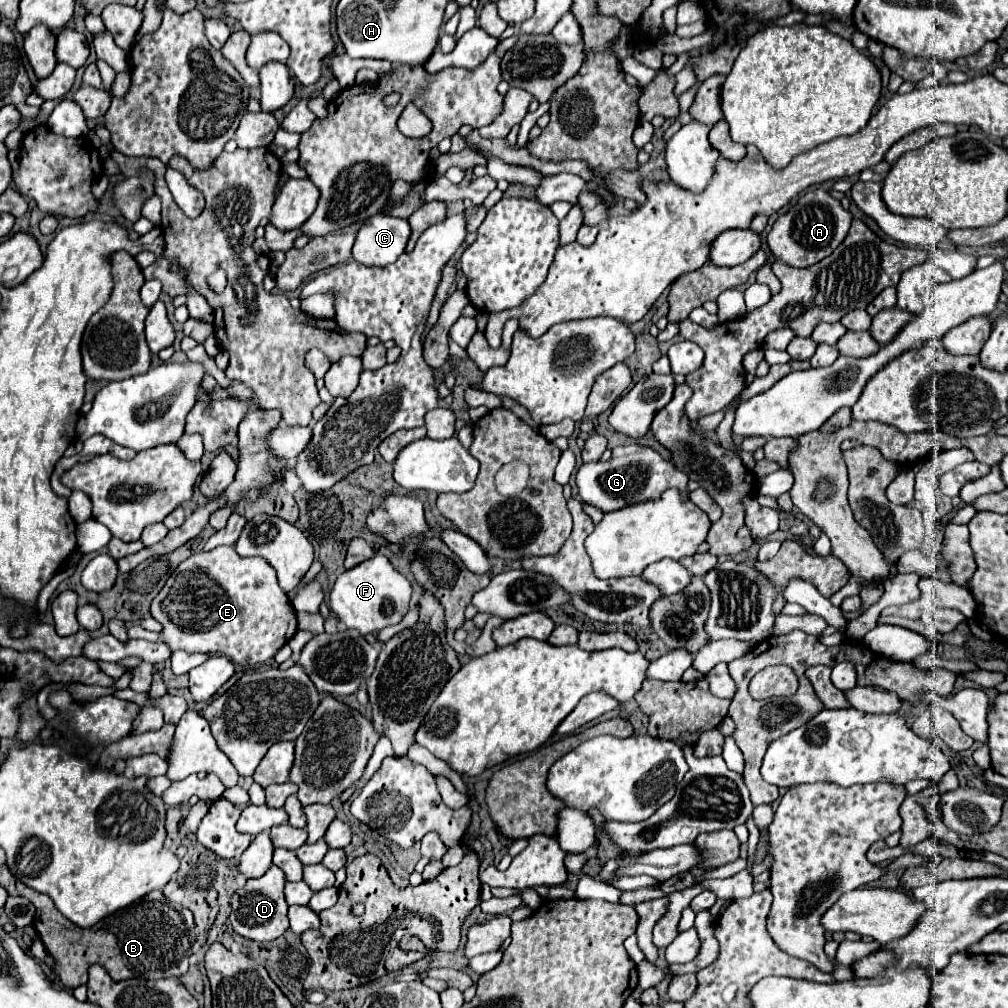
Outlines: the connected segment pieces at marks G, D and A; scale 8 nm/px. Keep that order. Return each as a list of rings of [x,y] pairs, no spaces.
[[[629,444],[629,456],[611,456],[607,462],[591,462],[583,464],[577,472],[579,496],[585,504],[591,504],[607,514],[607,510],[621,510],[623,506],[633,506],[635,502],[645,502],[651,498],[659,498],[663,490],[679,488],[681,498],[689,500],[687,490],[687,474],[679,472],[669,460],[665,460],[659,452],[649,446]]]
[[[271,866],[261,878],[251,878],[247,880],[247,884],[237,890],[231,898],[231,924],[233,924],[233,930],[249,940],[257,940],[257,942],[269,942],[269,940],[275,940],[279,936],[283,936],[289,928],[289,918],[287,918],[287,902],[285,902],[285,894],[283,894],[283,888],[285,888],[285,874],[281,868],[277,866]]]
[[[815,188],[803,194],[787,214],[777,218],[767,236],[767,244],[779,262],[793,268],[809,268],[827,258],[845,240],[851,220],[851,212],[845,210],[839,200],[835,200],[823,188]]]

